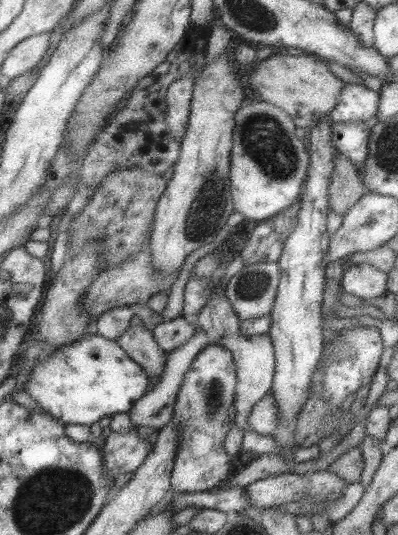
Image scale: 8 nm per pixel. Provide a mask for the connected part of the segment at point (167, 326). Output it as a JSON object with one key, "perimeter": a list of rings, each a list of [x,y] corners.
{"perimeter":[[[178,316],[174,319],[162,320],[152,330],[156,345],[166,353],[182,346],[185,340],[197,332],[197,325],[193,319]]]}

